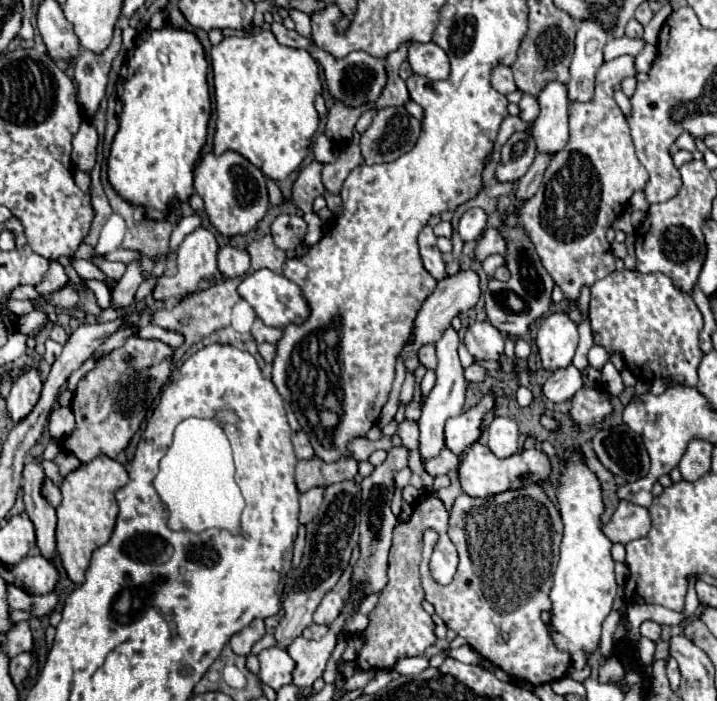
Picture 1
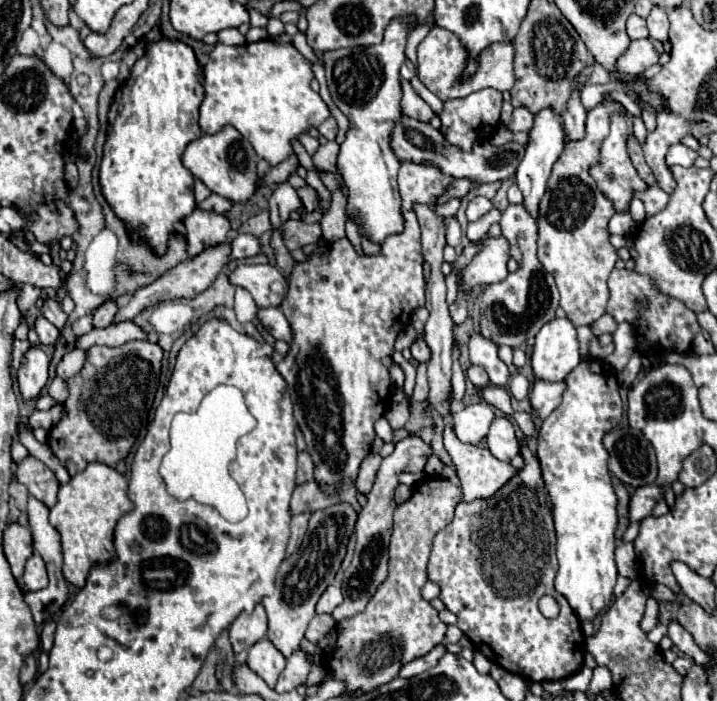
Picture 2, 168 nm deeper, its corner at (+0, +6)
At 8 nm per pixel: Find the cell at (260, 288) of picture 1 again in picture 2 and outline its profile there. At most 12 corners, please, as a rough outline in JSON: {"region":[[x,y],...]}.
{"region":[[274,264],[238,266],[230,282],[248,290],[258,308],[280,306],[286,282]]}

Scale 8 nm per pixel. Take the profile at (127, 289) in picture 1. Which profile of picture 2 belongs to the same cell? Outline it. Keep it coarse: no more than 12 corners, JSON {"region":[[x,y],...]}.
{"region":[[108,300],[94,310],[94,328],[110,326],[118,304]]}

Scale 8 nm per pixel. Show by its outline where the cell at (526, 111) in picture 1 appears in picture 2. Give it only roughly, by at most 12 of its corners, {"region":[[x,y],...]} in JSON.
{"region":[[526,106],[514,108],[508,130],[528,132],[534,116]]}

